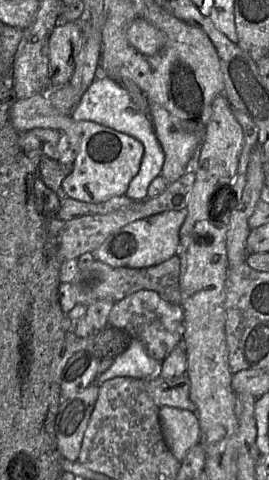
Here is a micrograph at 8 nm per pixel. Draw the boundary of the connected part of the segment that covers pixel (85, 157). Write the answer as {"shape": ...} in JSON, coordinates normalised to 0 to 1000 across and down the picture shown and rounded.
{"shape":[[[275,252],[249,273],[297,281],[301,298],[271,356],[230,381],[245,408],[301,421],[364,425],[465,406],[483,379],[520,354],[532,300],[465,277],[353,254]]]}

